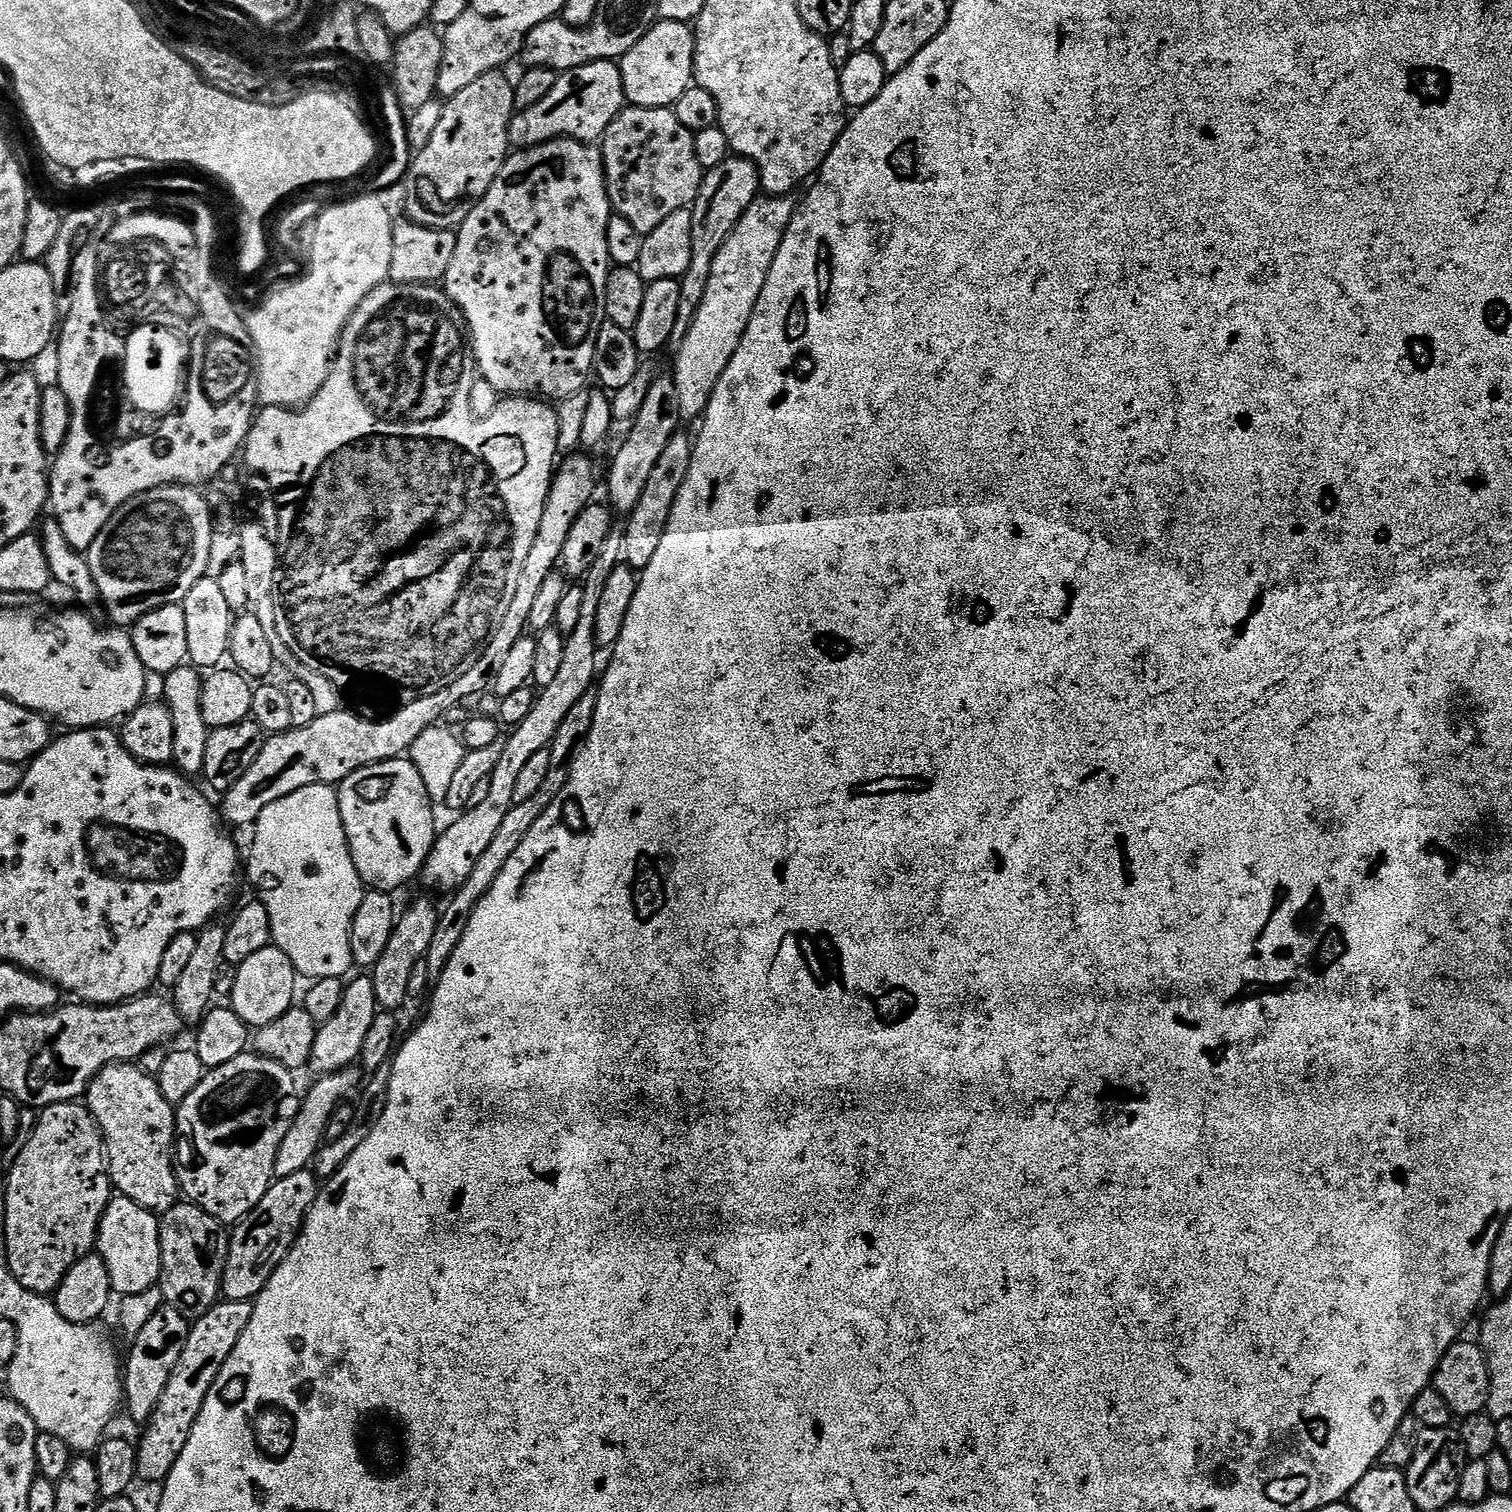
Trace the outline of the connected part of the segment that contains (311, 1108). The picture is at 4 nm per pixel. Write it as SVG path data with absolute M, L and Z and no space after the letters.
M355 1067L321 1075L317 1080L320 1081L308 1093L306 1091L303 1093L300 1109L290 1126L290 1131L286 1134L286 1138L282 1138L282 1146L278 1146L278 1158L274 1158L272 1167L272 1175L277 1180L305 1171L311 1165L316 1151L325 1143L326 1122L330 1122L330 1114L334 1114L338 1105L347 1101L362 1084L361 1073Z

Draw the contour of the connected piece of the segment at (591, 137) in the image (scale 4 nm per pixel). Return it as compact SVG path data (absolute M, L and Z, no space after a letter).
M610 60L590 62L574 70L557 75L554 90L542 98L533 108L519 109L508 127L508 139L516 150L534 148L549 140L567 138L596 142L603 137L605 130L614 118L626 107L624 83L619 63Z

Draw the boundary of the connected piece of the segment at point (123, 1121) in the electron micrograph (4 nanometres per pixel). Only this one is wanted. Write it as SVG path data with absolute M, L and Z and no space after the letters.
M132 1062L107 1064L88 1083L86 1107L104 1135L113 1189L146 1210L169 1212L181 1195L174 1167L176 1108L162 1098L155 1075Z

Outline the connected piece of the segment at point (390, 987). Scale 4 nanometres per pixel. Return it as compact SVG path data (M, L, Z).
M416 900L408 909L399 913L396 929L392 931L390 942L386 942L386 950L382 950L382 958L370 970L374 982L374 998L377 1005L384 1010L397 1010L409 999L410 973L418 962L424 959L430 946L430 938L434 938L434 926L438 926L440 917L437 905L428 900Z

